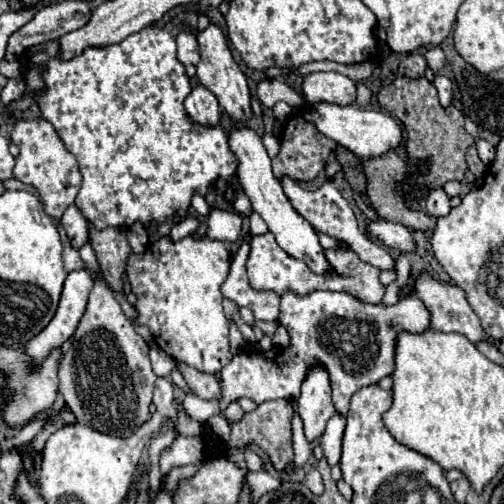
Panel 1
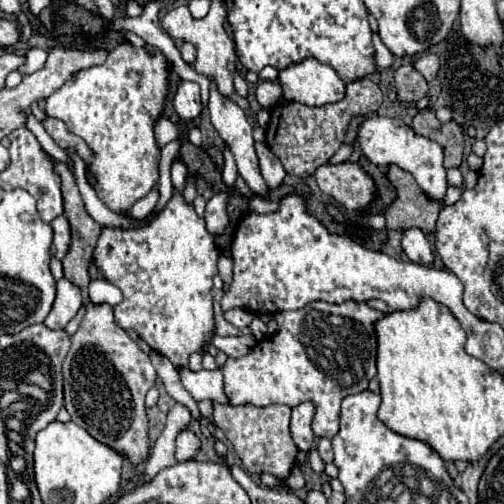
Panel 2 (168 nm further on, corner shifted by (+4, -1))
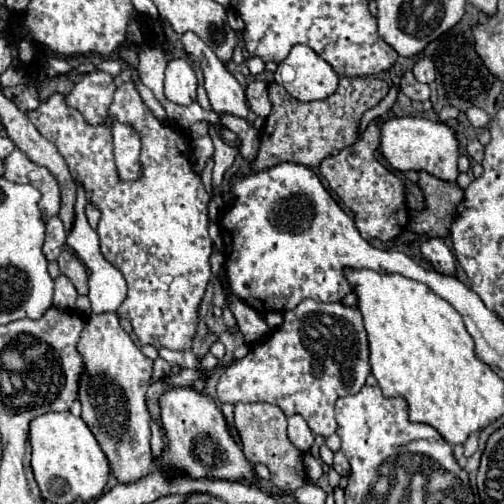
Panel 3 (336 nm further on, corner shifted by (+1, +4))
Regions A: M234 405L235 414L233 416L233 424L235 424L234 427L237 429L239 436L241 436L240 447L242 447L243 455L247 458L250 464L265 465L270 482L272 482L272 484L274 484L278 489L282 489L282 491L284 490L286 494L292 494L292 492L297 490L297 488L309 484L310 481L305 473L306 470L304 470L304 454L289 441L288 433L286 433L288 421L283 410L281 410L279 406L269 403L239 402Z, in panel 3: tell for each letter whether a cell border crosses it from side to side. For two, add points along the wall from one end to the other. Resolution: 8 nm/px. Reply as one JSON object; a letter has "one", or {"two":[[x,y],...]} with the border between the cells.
{"A":"one"}

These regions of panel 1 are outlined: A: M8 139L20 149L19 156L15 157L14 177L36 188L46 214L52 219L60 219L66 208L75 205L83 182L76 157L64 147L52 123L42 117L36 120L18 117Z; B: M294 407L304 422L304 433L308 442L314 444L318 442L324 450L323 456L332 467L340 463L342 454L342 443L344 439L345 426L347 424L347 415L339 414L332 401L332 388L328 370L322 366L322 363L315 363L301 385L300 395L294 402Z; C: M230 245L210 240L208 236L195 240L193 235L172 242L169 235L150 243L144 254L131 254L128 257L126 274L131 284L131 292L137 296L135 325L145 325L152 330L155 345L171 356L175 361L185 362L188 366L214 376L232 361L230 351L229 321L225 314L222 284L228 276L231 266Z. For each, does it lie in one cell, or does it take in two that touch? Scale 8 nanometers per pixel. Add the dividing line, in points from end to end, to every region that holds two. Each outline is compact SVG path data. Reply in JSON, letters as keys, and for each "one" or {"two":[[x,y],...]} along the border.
{"A":"one","B":{"two":[[336,410],[327,420],[319,440]]},"C":"one"}

